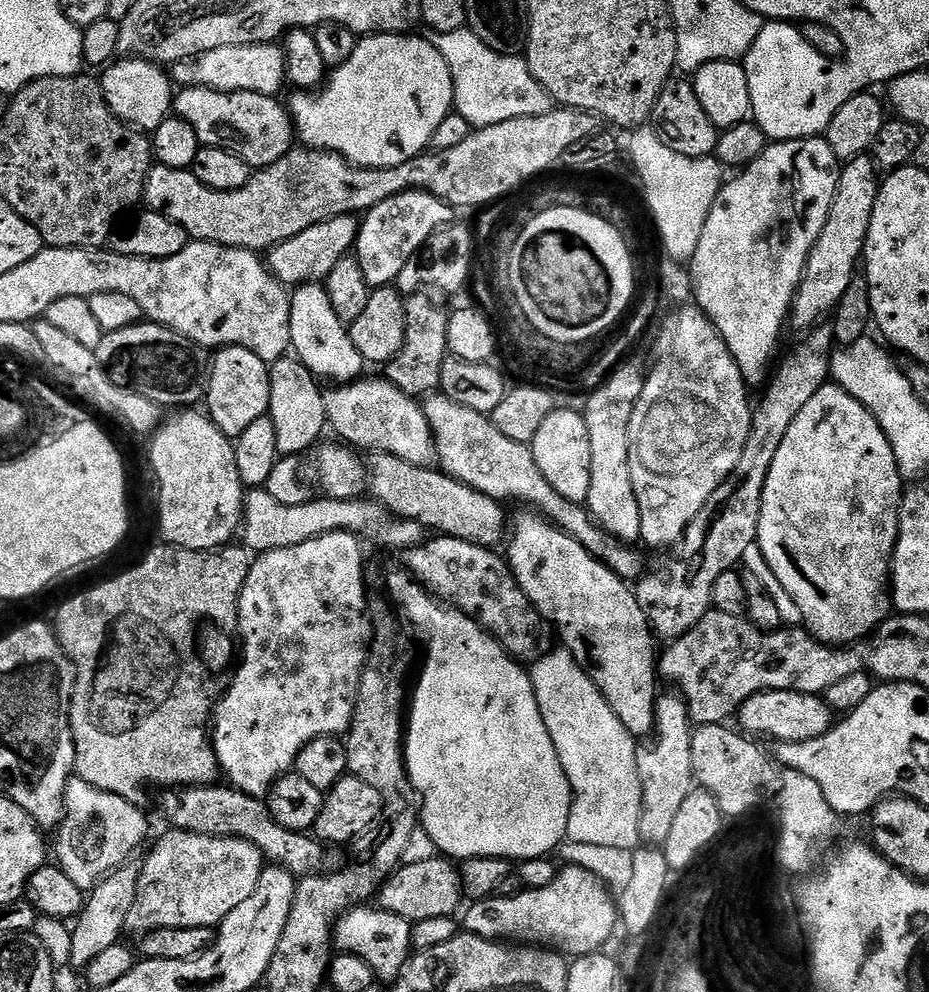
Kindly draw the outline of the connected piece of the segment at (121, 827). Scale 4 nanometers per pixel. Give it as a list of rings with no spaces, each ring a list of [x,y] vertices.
[[[79,778],[71,781],[56,856],[60,859],[58,867],[72,877],[74,886],[81,890],[95,888],[98,878],[116,870],[135,854],[136,847],[148,836],[148,820],[140,810],[118,794],[99,792],[90,782]]]

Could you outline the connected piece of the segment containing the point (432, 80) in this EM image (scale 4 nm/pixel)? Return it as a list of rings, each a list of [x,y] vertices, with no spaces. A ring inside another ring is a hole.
[[[395,32],[365,35],[357,39],[354,54],[334,69],[319,91],[297,91],[290,111],[299,143],[305,148],[337,152],[359,168],[402,166],[402,162],[421,155],[431,145],[434,130],[438,130],[439,124],[453,111],[454,82],[450,61],[442,58],[431,39],[423,40],[416,35]]]

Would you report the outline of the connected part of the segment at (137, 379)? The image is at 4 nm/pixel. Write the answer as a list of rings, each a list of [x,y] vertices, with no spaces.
[[[141,322],[126,326],[126,330],[105,332],[95,348],[98,362],[108,372],[114,386],[142,394],[150,402],[168,410],[184,410],[205,399],[208,390],[210,356],[200,345],[160,324]]]

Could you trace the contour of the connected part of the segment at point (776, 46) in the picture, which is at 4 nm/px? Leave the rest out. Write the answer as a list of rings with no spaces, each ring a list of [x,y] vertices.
[[[792,22],[765,23],[764,28],[758,34],[758,38],[754,42],[754,46],[750,46],[748,55],[744,57],[742,63],[746,70],[746,78],[750,78],[750,102],[752,103],[751,119],[763,130],[765,137],[772,142],[819,137],[821,134],[827,133],[828,127],[830,126],[830,118],[834,118],[834,114],[838,114],[840,107],[842,107],[845,102],[850,102],[850,98],[854,98],[854,94],[871,89],[874,84],[873,80],[871,80],[859,66],[853,65],[852,59],[849,58],[849,56],[845,55],[843,58],[832,59],[823,56],[818,50],[814,50],[814,46],[810,46],[810,42],[806,42],[803,31]]]

